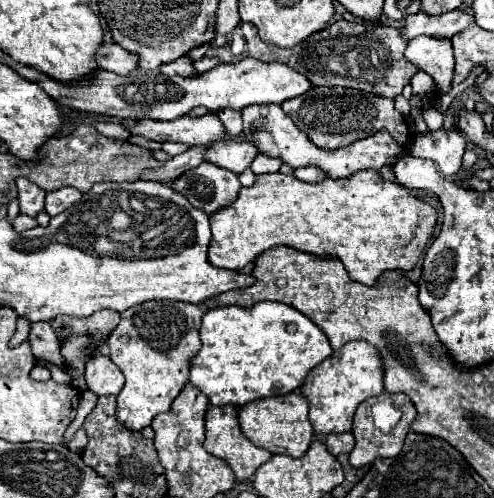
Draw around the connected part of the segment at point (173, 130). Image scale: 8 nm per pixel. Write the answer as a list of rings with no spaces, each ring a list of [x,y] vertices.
[[[206,114],[200,118],[182,116],[172,122],[156,122],[156,120],[124,120],[124,126],[132,130],[132,134],[144,136],[156,142],[182,142],[188,146],[202,146],[222,140],[226,136],[226,128],[214,114]]]

